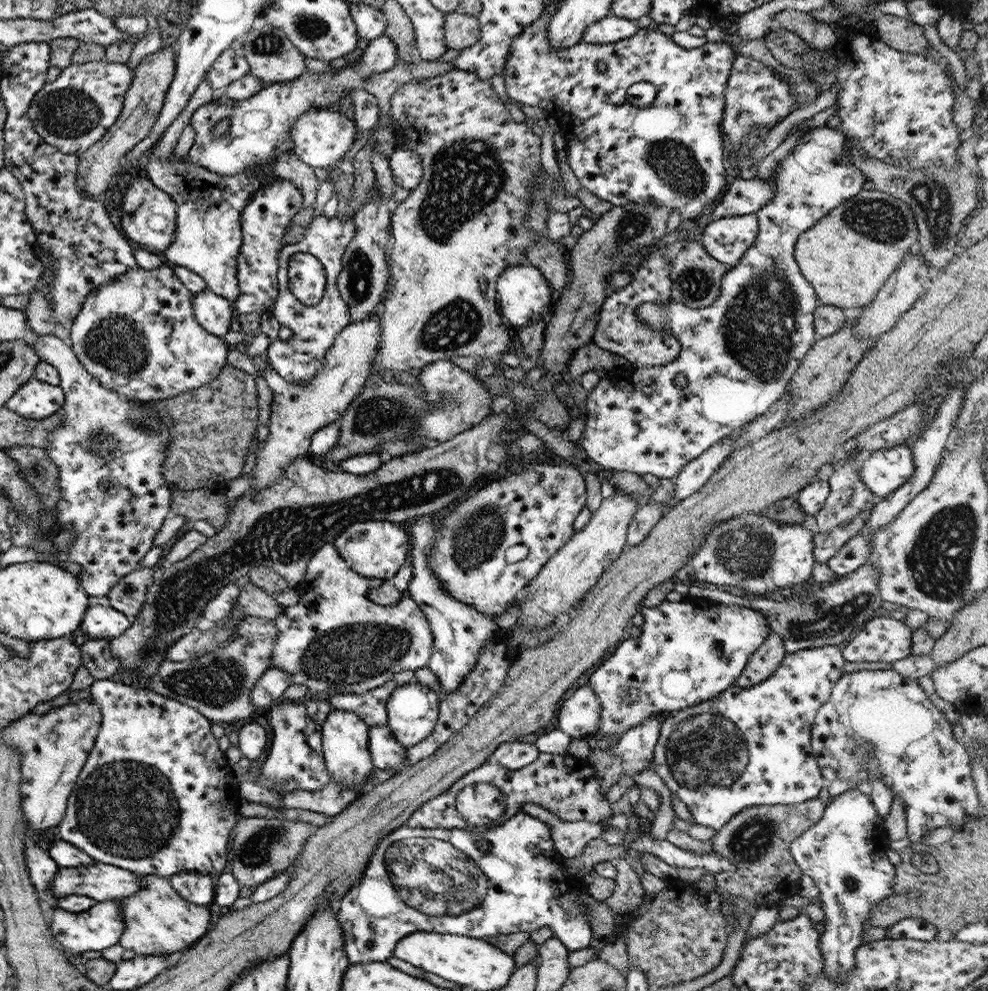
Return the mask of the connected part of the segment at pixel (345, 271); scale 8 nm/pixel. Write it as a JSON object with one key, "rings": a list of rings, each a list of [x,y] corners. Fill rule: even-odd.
{"rings":[[[374,176],[374,186],[368,192],[368,201],[362,202],[352,218],[352,224],[355,226],[354,236],[341,255],[342,270],[338,274],[337,290],[346,302],[351,323],[367,318],[384,294],[388,274],[385,244],[389,235],[387,228],[390,226],[390,215],[388,202],[380,201]]]}

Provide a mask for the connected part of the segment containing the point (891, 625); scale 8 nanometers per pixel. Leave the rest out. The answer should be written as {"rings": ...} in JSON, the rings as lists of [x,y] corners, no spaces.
{"rings":[[[888,615],[871,617],[859,628],[851,640],[841,645],[842,657],[847,662],[895,662],[910,654],[912,630],[903,622]]]}

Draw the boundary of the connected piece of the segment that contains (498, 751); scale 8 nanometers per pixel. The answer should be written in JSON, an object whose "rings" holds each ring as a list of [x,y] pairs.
{"rings":[[[522,741],[501,743],[489,756],[487,762],[509,770],[517,770],[531,764],[538,755],[533,743]]]}

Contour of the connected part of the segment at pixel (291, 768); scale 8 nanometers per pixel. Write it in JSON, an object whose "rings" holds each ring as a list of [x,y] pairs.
{"rings":[[[276,700],[265,710],[265,719],[271,726],[272,740],[260,772],[269,788],[280,785],[287,779],[295,779],[298,782],[297,789],[311,792],[331,781],[321,752],[320,726],[307,716],[305,708],[304,700],[299,702]]]}

